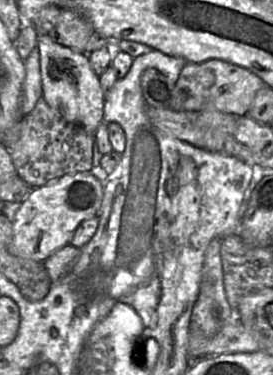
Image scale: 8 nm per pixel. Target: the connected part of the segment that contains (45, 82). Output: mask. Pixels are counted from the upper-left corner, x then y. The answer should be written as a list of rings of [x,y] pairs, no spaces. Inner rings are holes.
[[[48,33],[37,34],[37,47],[40,56],[42,97],[65,120],[94,133],[103,122],[105,93],[100,86],[99,76],[90,65],[88,55],[52,41]]]

